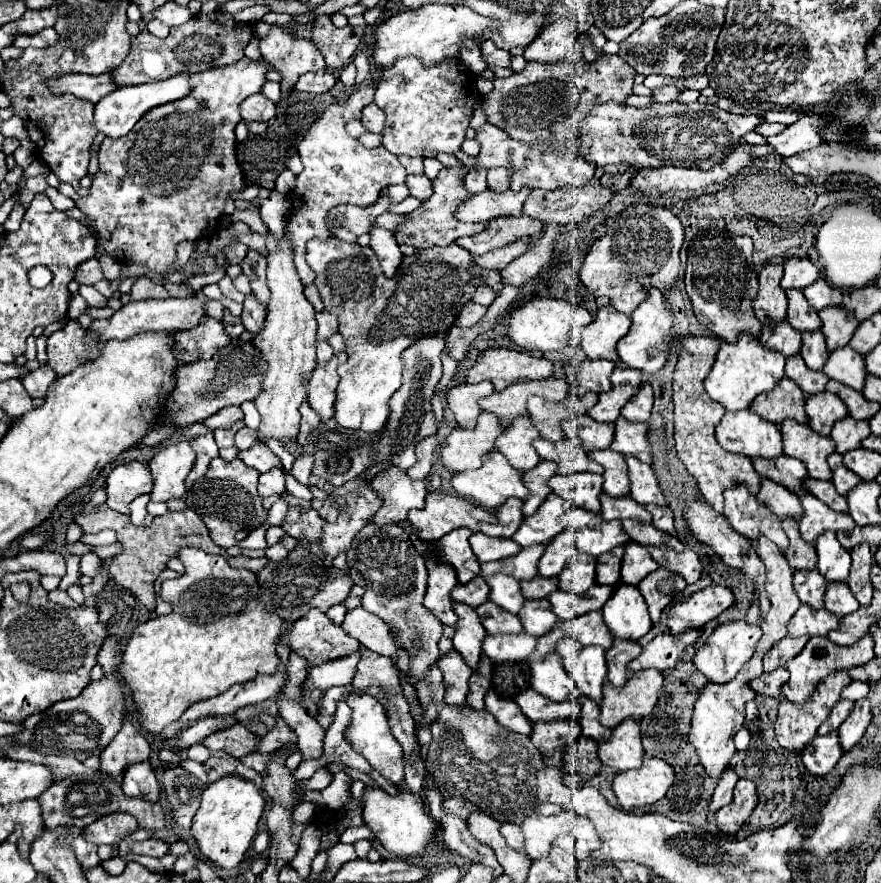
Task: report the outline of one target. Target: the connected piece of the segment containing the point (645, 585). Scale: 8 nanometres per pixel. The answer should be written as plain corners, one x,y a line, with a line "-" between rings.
660,566
658,570
654,570
654,574
646,576
638,584
638,588
648,604
652,624
658,624
664,606
668,606
686,588
686,580
680,574

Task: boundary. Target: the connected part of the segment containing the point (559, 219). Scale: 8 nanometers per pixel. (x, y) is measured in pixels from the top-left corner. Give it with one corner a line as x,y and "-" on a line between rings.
594,176
582,188
566,186
566,188
558,188
558,190
532,190
530,198
526,200
526,206
522,206
522,208
524,208
524,214
528,214
530,218
536,218
544,224
568,224
568,222
582,222
586,216
594,214
604,204
608,204
610,198
612,198
612,192
600,184
598,176

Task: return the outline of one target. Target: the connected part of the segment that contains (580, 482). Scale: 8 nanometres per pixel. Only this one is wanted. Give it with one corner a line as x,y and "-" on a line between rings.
574,472
574,474
554,474
548,480
548,486
554,494
568,500
572,506
600,512
600,492
602,492
602,476
592,472

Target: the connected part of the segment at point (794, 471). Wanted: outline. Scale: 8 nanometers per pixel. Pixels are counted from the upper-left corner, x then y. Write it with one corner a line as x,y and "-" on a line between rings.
782,454
782,458
776,458
774,462
766,462
766,458
752,458
752,464
760,476
766,476
774,482
780,482
796,494
806,492
802,486
802,480
808,472
806,472
806,466
802,460
788,458

